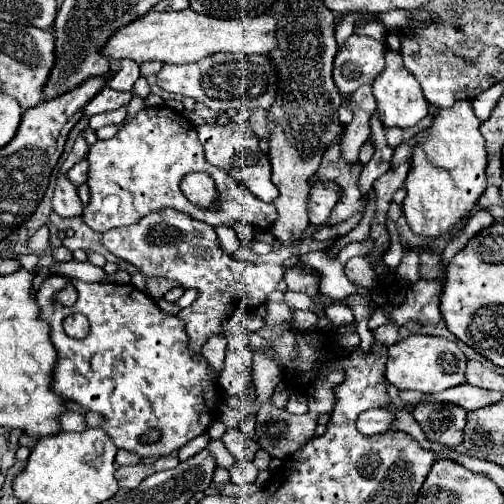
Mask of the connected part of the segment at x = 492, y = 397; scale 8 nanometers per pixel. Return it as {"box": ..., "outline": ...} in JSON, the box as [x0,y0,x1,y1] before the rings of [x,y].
{"box":[425,382,503,410],"outline":[[[467,382],[465,384],[459,384],[451,390],[443,390],[439,394],[427,394],[425,396],[425,404],[431,402],[431,404],[455,404],[455,406],[463,406],[465,410],[475,410],[475,408],[481,408],[481,406],[489,406],[489,404],[495,404],[503,398],[503,394],[499,392],[489,392],[489,390],[483,390],[483,388],[475,388],[475,386],[469,386]]]}

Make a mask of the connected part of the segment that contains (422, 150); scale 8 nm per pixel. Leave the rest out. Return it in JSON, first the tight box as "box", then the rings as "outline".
{"box":[403,100,487,240],"outline":[[[457,100],[451,108],[437,108],[437,112],[431,118],[431,124],[421,130],[423,140],[411,152],[411,168],[405,180],[407,198],[403,202],[407,224],[415,234],[423,238],[433,238],[433,240],[447,240],[449,232],[455,230],[455,226],[463,220],[463,216],[471,214],[479,196],[485,192],[487,152],[485,152],[485,138],[479,132],[479,124],[481,122],[473,112],[471,100]]]}

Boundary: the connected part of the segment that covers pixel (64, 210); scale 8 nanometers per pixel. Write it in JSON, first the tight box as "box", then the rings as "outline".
{"box":[53,174,83,218],"outline":[[[65,174],[59,176],[53,194],[53,212],[67,218],[67,216],[81,216],[83,210],[82,202],[77,196],[77,188],[69,182]]]}

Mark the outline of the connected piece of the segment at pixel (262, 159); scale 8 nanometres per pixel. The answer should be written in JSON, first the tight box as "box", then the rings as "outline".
{"box":[197,122,279,202],"outline":[[[229,122],[225,126],[201,124],[201,126],[197,126],[197,132],[199,132],[199,140],[205,148],[205,158],[211,164],[227,170],[233,178],[237,178],[243,186],[247,186],[263,202],[273,202],[279,196],[277,186],[271,182],[269,156],[265,150],[261,150],[257,134],[251,128],[251,122],[243,122],[243,124]]]}

